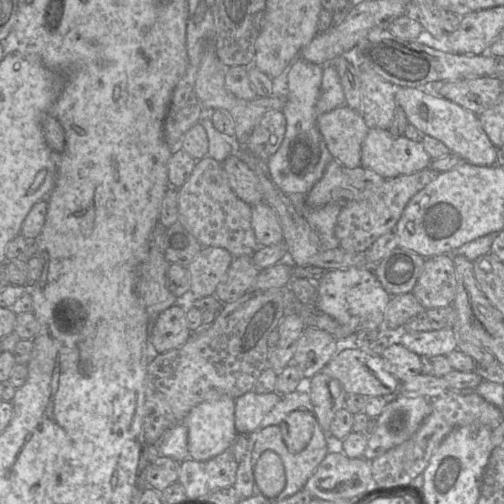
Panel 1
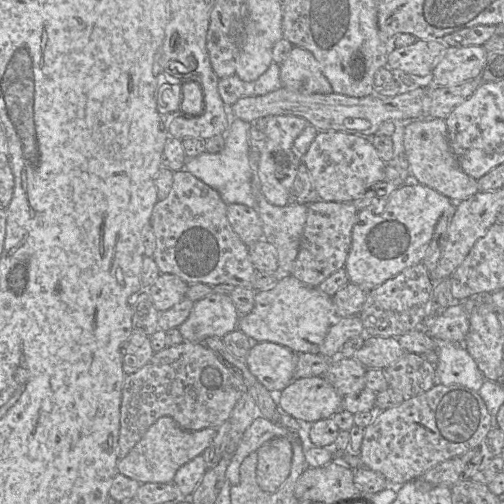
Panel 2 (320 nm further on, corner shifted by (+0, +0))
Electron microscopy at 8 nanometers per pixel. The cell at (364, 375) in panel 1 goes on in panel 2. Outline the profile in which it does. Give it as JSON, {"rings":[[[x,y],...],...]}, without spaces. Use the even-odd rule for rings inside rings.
{"rings":[[[321,375],[293,380],[278,394],[278,407],[310,423],[332,418],[341,410],[343,397]]]}

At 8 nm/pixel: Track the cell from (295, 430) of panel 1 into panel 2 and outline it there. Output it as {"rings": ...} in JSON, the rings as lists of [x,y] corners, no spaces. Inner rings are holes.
{"rings":[[[285,437],[265,442],[257,450],[256,481],[266,493],[274,493],[287,479],[293,459],[291,442]]]}

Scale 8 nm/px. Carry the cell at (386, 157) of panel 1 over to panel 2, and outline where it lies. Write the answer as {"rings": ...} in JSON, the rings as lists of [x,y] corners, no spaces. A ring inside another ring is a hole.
{"rings":[[[339,131],[318,132],[301,157],[320,200],[352,202],[367,189],[385,179],[386,163],[367,138]]]}

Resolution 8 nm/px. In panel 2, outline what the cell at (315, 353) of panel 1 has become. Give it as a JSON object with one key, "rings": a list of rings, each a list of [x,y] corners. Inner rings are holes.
{"rings":[[[256,343],[244,359],[251,374],[270,392],[282,391],[294,380],[298,354],[272,343]]]}

